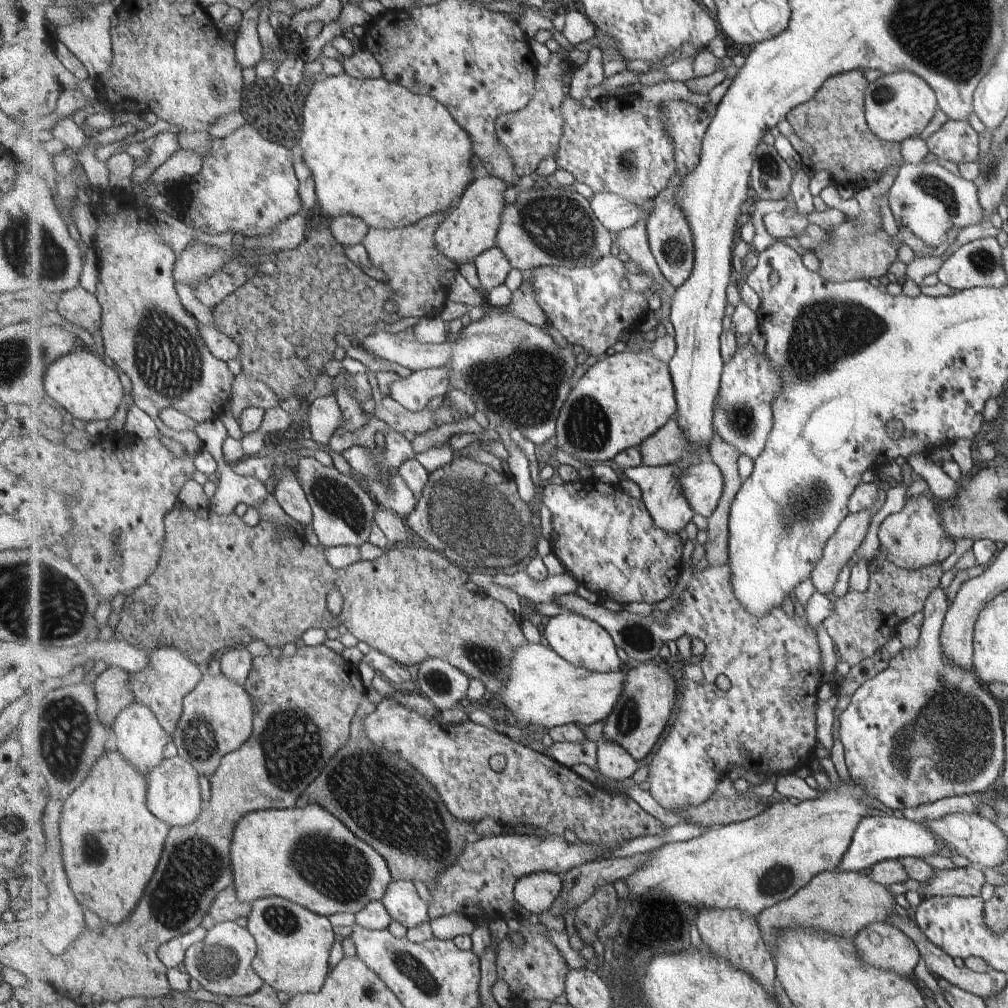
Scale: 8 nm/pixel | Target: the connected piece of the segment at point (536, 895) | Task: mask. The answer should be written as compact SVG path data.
M534 872L516 882L514 898L530 913L540 914L553 906L562 886L563 877L557 873Z

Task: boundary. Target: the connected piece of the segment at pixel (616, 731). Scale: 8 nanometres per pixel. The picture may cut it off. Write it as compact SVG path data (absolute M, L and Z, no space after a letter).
M649 660L629 670L626 676L623 692L613 712L605 720L603 738L618 742L637 760L643 760L651 754L669 724L679 683L675 684L675 678L667 670Z

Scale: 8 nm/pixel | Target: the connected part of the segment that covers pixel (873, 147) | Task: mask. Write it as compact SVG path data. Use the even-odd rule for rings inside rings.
M853 69L828 78L809 102L794 108L787 118L795 134L813 148L813 170L819 172L825 168L835 178L836 186L849 185L853 190L869 188L889 167L903 162L900 144L875 136L869 126L866 91L870 82L864 71Z

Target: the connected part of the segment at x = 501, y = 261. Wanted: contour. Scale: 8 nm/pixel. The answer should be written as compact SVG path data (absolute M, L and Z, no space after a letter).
M499 245L485 251L475 260L481 290L489 292L504 284L514 266Z

